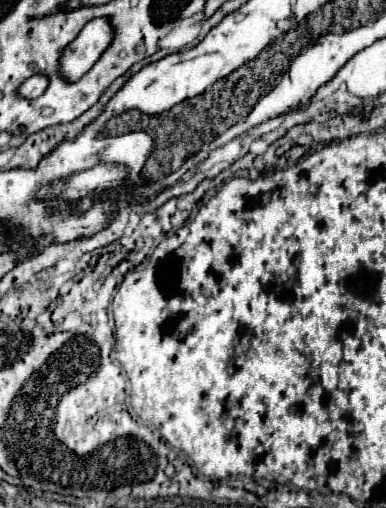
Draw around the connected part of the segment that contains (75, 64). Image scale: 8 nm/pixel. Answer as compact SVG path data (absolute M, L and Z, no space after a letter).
M96 18L90 20L78 38L66 46L60 64L62 64L62 76L68 82L74 82L82 78L94 64L96 60L106 52L108 44L112 44L112 24L108 18Z

